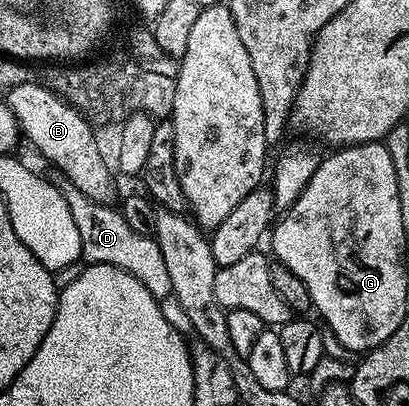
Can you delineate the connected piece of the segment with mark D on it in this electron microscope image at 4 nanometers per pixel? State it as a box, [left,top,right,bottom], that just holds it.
[56,178,172,300]

